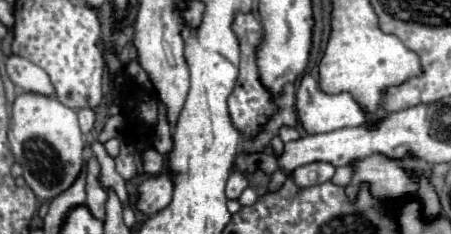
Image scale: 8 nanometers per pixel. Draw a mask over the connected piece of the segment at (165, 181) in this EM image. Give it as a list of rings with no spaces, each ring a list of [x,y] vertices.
[[[170,173],[152,175],[138,185],[138,201],[136,209],[144,215],[154,215],[164,209],[172,199],[172,181]]]

